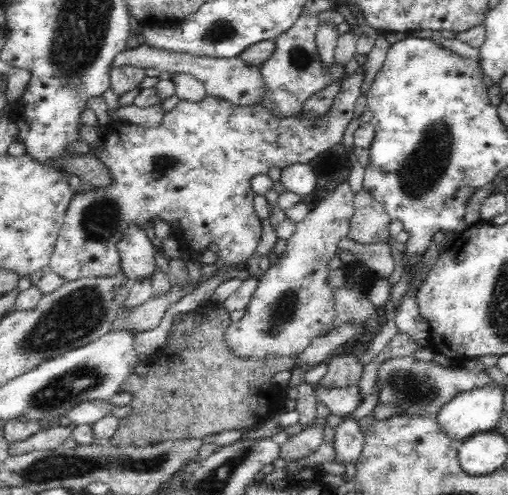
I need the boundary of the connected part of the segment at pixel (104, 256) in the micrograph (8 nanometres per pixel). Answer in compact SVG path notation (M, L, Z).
M359 68L356 74L343 79L341 91L333 98L328 112L318 118L277 118L257 104L237 105L217 96L205 95L199 101L180 100L171 111L164 111L161 121L153 127L112 120L104 129L101 128L102 147L91 152L99 163L108 168L111 181L107 185L79 190L73 194L47 269L66 283L119 276L123 274L119 253L119 241L123 239L123 233L127 227L139 227L147 231L155 225L157 219L169 225L173 236L190 257L198 259L201 251L215 243L225 266L246 265L255 251L263 227L261 219L253 210L251 178L268 175L271 167L282 170L291 164L309 164L317 155L341 143L349 122L355 117L362 73Z

